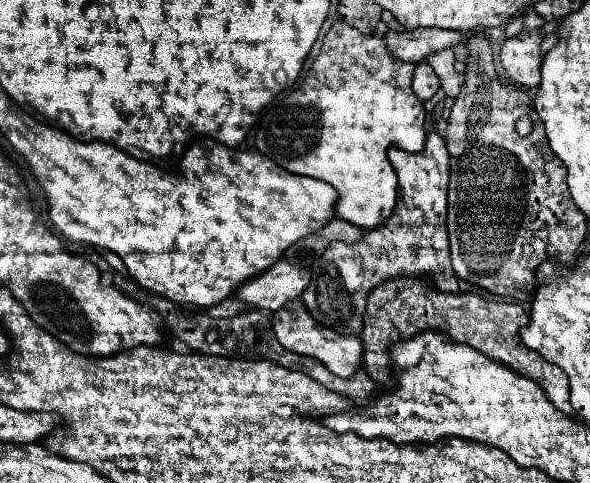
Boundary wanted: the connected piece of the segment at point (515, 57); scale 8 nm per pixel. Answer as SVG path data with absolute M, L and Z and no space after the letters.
M538 30L520 32L518 36L506 38L500 50L500 60L508 76L522 86L538 86L540 84L540 42L542 36Z

